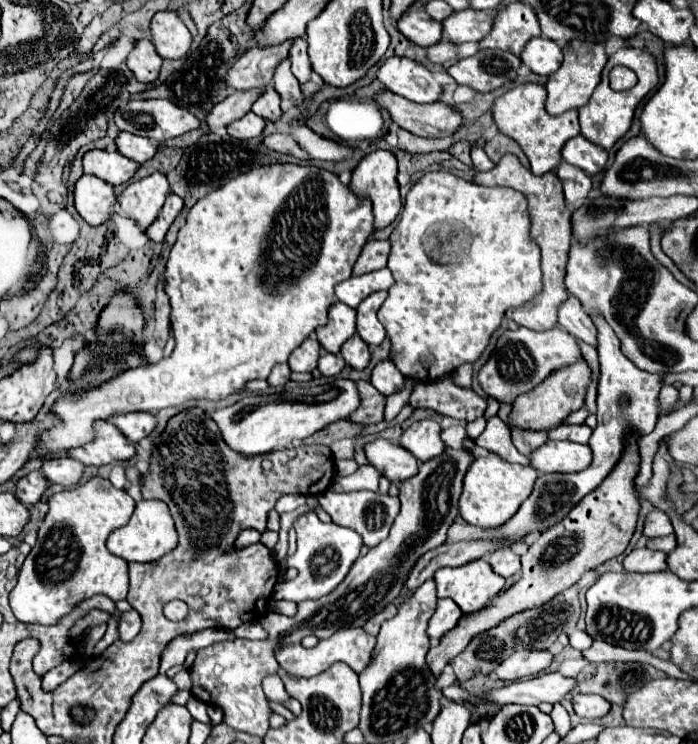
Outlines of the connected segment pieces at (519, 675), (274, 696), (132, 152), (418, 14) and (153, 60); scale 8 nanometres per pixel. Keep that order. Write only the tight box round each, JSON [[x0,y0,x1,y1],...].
[[495,651,553,681],[263,675,289,703],[117,131,159,163],[397,11,443,47],[127,39,163,83]]

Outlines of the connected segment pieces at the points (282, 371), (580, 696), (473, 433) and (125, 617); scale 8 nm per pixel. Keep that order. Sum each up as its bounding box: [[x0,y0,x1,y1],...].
[[269,365,291,387],[571,693,611,719],[467,419,485,441],[119,611,141,641]]

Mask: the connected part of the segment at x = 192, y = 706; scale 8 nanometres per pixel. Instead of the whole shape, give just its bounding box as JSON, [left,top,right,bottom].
[187,697,209,723]

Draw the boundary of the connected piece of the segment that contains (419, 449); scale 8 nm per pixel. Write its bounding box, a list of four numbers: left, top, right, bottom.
[401,421,445,461]

